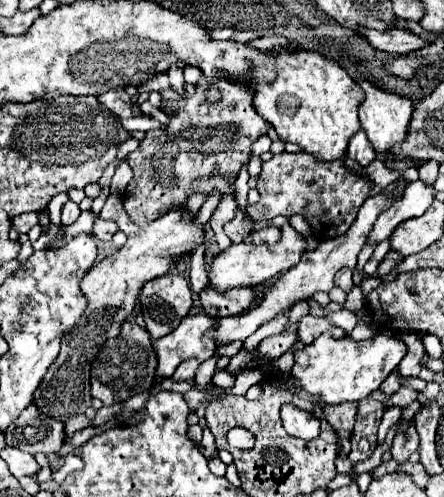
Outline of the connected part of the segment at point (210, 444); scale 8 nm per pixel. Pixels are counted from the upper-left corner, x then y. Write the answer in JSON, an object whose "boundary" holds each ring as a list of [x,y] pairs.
{"boundary":[[[208,427],[204,429],[204,439],[202,439],[202,443],[200,443],[200,451],[202,451],[202,455],[204,455],[206,459],[218,457],[218,449],[216,449],[216,445],[214,445],[214,437],[212,437],[212,433],[210,433]]]}

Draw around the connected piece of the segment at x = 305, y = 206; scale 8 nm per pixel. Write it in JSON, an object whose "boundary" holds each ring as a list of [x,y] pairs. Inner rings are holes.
{"boundary":[[[280,153],[262,163],[262,173],[258,175],[256,189],[262,197],[260,203],[246,207],[248,215],[254,221],[270,221],[276,215],[290,217],[298,213],[316,227],[316,235],[330,239],[344,235],[350,229],[360,205],[366,201],[372,189],[372,181],[364,175],[348,173],[342,161],[320,163],[308,153]]]}

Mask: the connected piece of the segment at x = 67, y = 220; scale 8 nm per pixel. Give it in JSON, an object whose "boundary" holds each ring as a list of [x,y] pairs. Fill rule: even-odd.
{"boundary":[[[68,201],[68,203],[62,207],[62,227],[72,225],[72,223],[78,219],[78,215],[80,215],[80,207],[78,207],[76,203]]]}

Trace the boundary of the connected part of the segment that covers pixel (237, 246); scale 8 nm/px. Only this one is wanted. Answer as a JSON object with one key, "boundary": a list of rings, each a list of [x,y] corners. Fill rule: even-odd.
{"boundary":[[[284,223],[280,227],[282,235],[274,245],[248,245],[248,243],[232,243],[226,251],[214,257],[212,269],[210,269],[210,283],[214,289],[224,291],[232,287],[254,287],[260,283],[266,283],[280,273],[286,273],[290,267],[294,267],[300,261],[300,255],[308,249],[306,239],[296,233],[290,223]]]}

